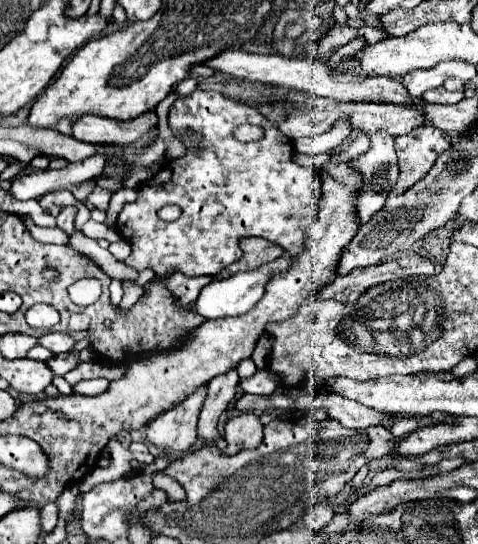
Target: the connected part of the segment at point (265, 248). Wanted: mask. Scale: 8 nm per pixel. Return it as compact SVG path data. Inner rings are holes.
M245 237L245 239L241 239L241 251L243 251L243 257L237 263L231 263L229 267L225 267L217 275L217 279L231 277L237 271L261 267L265 263L271 263L271 261L279 259L285 253L281 247L269 245L265 239L257 239L257 237Z

